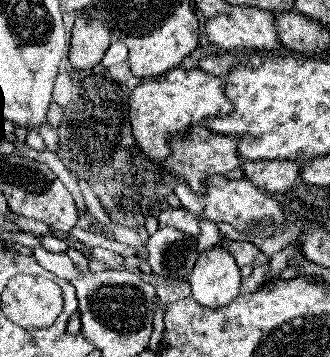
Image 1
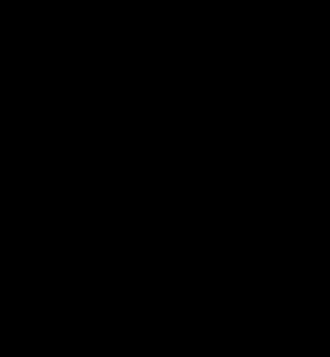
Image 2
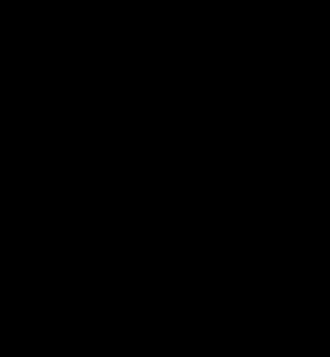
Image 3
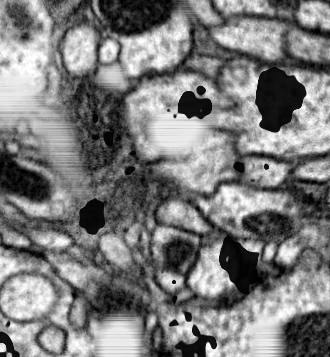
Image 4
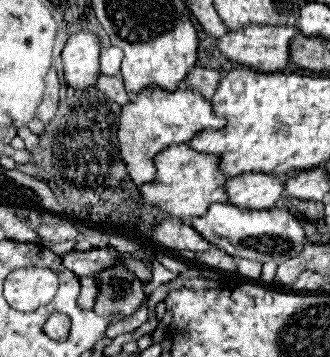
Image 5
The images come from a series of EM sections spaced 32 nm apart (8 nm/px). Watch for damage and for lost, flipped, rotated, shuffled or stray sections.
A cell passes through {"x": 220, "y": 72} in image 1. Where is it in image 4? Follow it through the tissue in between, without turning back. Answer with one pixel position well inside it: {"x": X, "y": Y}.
{"x": 208, "y": 65}

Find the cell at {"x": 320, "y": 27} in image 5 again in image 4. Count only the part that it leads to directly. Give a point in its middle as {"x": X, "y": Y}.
{"x": 313, "y": 14}

